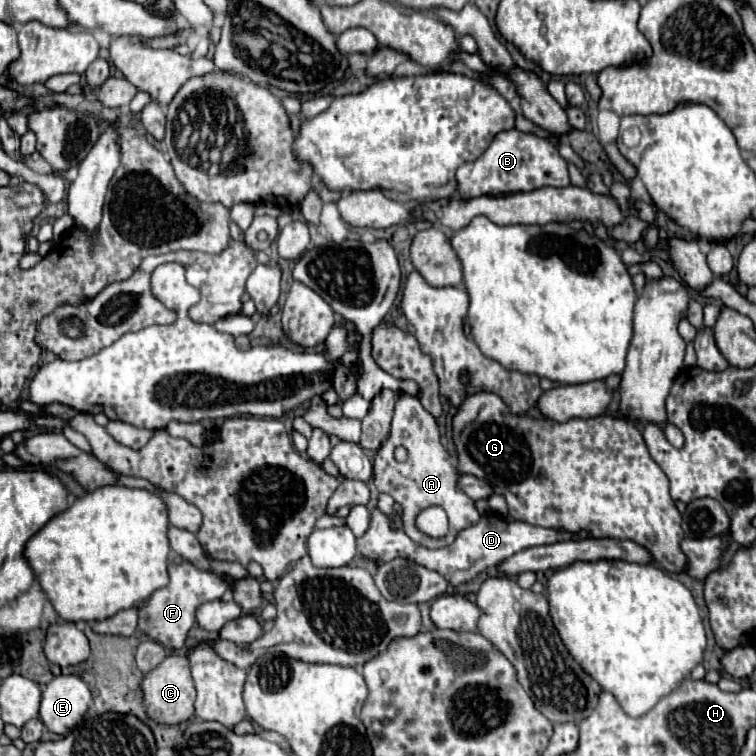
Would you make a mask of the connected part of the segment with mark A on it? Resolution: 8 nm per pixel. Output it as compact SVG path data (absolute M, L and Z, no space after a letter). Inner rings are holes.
M408 394L400 396L396 402L396 408L394 408L390 436L380 446L376 460L374 460L374 484L376 484L378 492L390 494L402 506L404 532L412 540L416 540L416 544L420 544L424 548L444 548L444 546L452 544L452 540L456 538L456 534L460 530L464 530L472 524L478 524L480 514L474 506L474 500L464 496L464 492L460 492L458 480L460 480L460 472L458 472L458 468L452 466L448 450L440 442L440 430L438 430L436 420L422 408L422 404L416 396L408 396ZM398 446L406 448L406 452L408 452L408 458L404 462L398 462L394 458L394 450ZM428 506L440 506L446 510L450 530L444 538L434 540L416 530L414 518L418 516L420 510L424 510Z

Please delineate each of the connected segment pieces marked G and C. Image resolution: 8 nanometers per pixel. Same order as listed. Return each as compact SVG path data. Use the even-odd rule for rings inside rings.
M490 392L480 398L486 398L486 404L478 418L454 440L458 468L462 474L474 474L488 484L494 484L494 492L508 502L511 519L544 528L564 528L568 532L588 530L592 538L628 538L646 546L664 570L684 572L688 568L688 556L680 548L680 540L684 538L680 526L682 516L670 498L668 478L650 458L640 430L630 420L600 414L586 420L554 422L548 418L514 416L502 398Z
M168 654L160 666L144 674L142 682L142 698L146 706L146 714L156 722L164 726L180 726L196 716L194 712L194 700L196 690L192 684L192 674L188 668L188 658L184 654Z

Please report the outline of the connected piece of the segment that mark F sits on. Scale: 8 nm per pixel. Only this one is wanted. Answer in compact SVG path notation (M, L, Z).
M182 562L182 564L170 564L168 566L168 574L170 574L170 582L166 588L156 590L148 604L144 604L144 608L140 608L140 622L138 622L138 630L148 634L150 638L158 640L162 646L166 648L182 648L186 642L186 634L188 630L194 626L194 610L196 606L208 602L208 600L220 600L222 594L230 588L230 584L214 574L214 572L202 572L196 570L190 562Z

